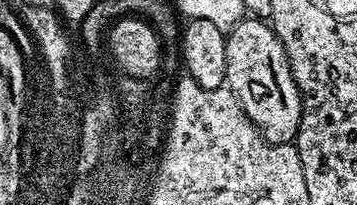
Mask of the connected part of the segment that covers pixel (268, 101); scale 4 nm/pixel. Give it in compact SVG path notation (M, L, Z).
M246 16L228 31L227 44L227 76L225 86L239 100L243 112L257 126L257 131L271 144L292 143L297 136L301 123L301 93L295 84L295 76L291 76L291 68L287 60L287 52L275 36L272 25L268 21Z

